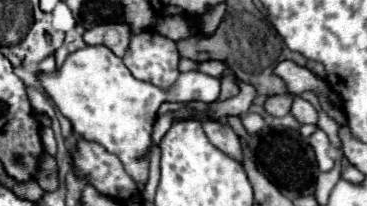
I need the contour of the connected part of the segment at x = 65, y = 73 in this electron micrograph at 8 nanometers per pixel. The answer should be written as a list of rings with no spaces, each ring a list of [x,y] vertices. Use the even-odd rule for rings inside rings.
[[[86,45],[66,57],[62,67],[52,73],[38,73],[42,87],[48,91],[60,113],[72,123],[72,129],[88,141],[100,143],[106,151],[118,155],[124,171],[140,185],[148,183],[152,127],[162,103],[188,103],[202,101],[214,103],[220,95],[220,79],[202,71],[180,73],[170,89],[138,81],[128,67],[104,45]]]

